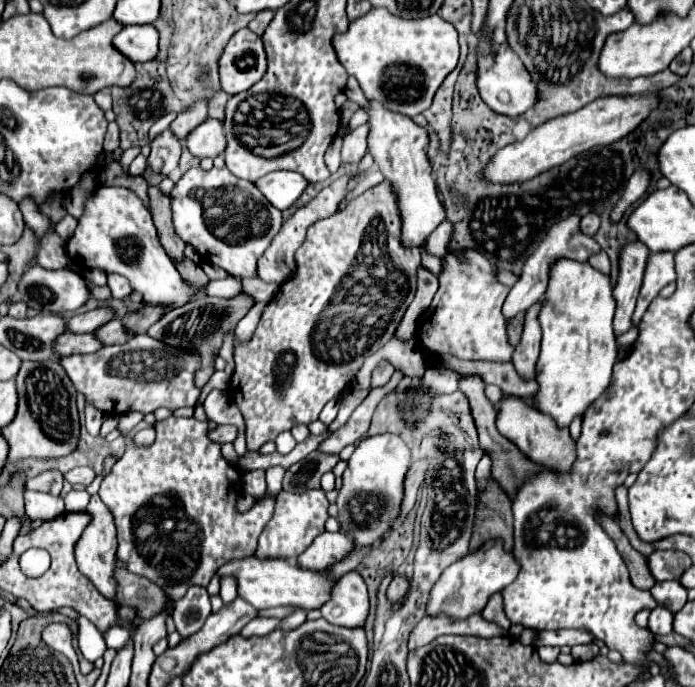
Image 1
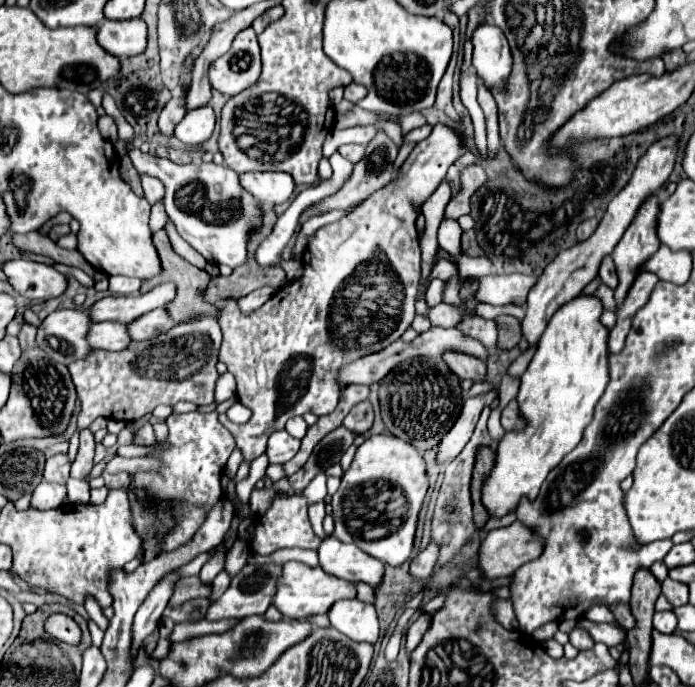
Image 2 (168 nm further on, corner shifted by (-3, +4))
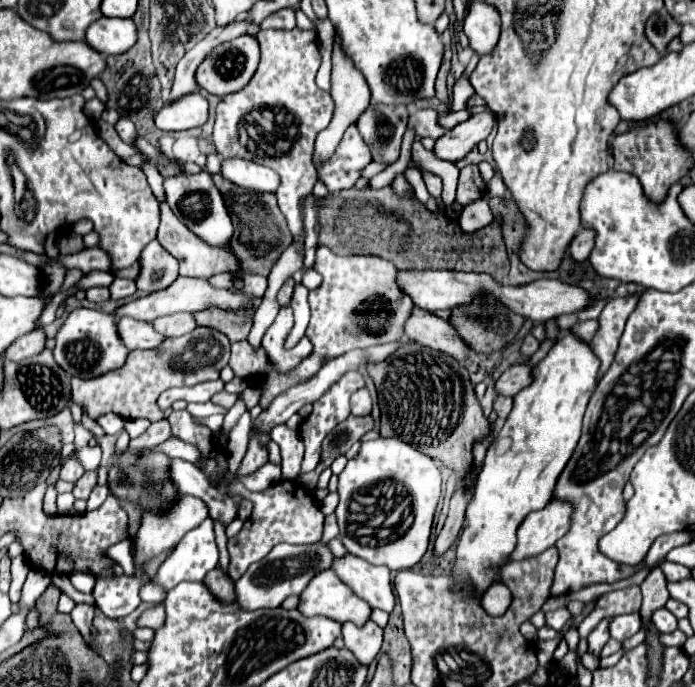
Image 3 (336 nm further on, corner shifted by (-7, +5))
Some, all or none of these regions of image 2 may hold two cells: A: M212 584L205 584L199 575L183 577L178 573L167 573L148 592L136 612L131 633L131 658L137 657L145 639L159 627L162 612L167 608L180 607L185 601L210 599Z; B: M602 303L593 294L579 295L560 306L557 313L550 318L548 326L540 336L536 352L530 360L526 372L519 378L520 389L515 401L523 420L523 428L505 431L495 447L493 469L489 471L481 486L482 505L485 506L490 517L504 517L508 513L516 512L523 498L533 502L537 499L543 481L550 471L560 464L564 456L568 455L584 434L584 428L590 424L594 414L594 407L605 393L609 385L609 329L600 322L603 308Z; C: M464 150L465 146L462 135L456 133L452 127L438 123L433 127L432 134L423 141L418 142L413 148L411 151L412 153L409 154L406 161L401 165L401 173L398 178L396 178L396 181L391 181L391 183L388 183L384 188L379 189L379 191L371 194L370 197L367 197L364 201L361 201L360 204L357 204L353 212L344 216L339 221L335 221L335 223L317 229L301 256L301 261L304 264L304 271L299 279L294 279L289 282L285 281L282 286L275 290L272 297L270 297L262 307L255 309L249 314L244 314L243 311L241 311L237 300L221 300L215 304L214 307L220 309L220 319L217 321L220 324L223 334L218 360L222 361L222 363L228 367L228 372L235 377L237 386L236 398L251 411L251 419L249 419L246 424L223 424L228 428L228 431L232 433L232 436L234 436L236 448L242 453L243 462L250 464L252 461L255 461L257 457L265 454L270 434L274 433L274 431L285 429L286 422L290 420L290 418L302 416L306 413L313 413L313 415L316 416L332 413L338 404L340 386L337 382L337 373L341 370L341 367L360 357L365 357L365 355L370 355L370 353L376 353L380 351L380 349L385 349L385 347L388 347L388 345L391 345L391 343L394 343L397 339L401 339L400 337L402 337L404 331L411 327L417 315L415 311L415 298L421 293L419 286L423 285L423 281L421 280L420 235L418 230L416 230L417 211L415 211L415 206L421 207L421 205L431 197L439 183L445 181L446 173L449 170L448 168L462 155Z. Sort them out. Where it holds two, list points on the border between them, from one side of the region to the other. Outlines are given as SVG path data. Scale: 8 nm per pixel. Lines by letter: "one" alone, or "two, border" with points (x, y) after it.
A: two, border (181, 578), (174, 585), (167, 605)
B: one
C: one

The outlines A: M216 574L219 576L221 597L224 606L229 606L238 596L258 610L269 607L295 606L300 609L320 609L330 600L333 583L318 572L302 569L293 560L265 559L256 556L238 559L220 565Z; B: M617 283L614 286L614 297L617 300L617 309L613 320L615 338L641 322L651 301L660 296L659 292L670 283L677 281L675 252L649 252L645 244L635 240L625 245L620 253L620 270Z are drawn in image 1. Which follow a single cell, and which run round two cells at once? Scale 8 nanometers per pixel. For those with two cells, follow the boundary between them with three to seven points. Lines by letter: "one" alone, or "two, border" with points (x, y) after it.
A: two, border (220, 579), (223, 576), (231, 576), (235, 580), (238, 595)
B: two, border (650, 252), (647, 255), (642, 284), (632, 312), (632, 324)

